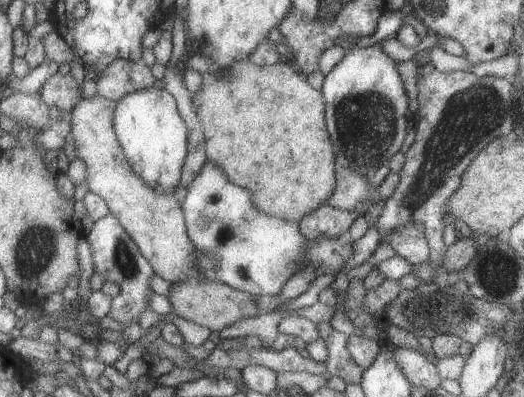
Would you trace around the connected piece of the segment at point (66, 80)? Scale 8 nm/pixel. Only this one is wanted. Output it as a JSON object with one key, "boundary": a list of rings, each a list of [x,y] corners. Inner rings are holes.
{"boundary":[[[57,72],[41,86],[41,95],[50,107],[57,106],[65,112],[71,112],[81,101],[77,98],[79,97],[79,86],[71,74],[61,75]]]}

